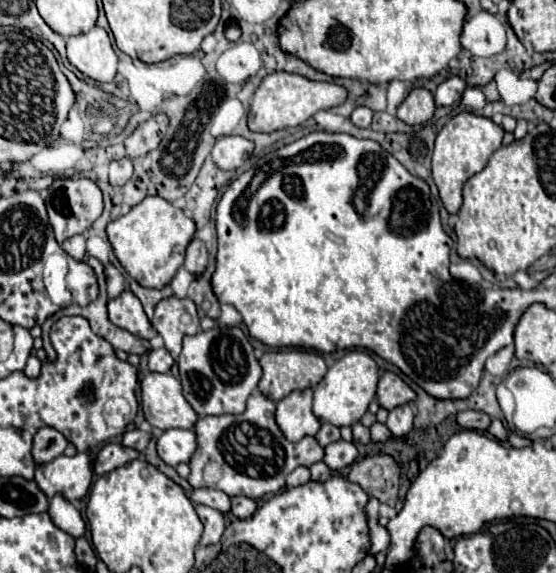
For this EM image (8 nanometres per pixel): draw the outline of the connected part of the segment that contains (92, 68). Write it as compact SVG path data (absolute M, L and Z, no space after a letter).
M93 27L87 33L67 39L67 59L93 81L113 81L117 73L117 55L105 29Z

